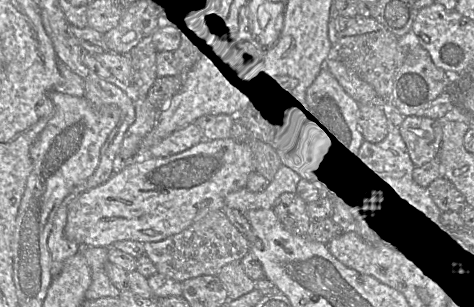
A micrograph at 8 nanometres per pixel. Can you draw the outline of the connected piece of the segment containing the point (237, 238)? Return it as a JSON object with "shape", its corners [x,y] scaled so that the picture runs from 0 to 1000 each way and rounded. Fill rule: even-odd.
{"shape":[[[456,684],[376,762],[333,788],[306,788],[304,814],[333,889],[386,919],[422,896],[460,896],[475,863],[508,850],[527,818],[527,798],[521,772],[494,739],[473,687]]]}

